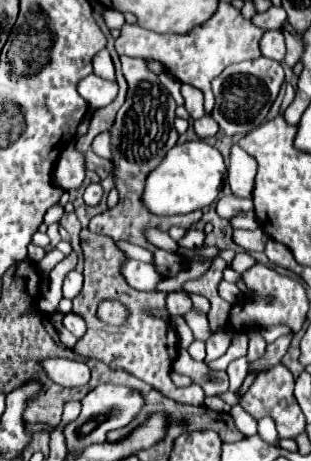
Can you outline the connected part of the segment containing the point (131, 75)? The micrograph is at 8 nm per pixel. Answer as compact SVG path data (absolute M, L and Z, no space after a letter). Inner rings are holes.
M123 55L121 65L123 65L123 75L129 83L129 91L127 91L125 103L121 105L121 109L117 113L113 127L111 127L113 181L119 191L119 203L101 215L95 215L89 223L89 229L93 233L111 237L113 241L129 241L133 245L153 251L153 255L155 255L153 263L159 269L161 277L173 277L187 265L187 261L181 257L177 259L177 253L167 253L167 251L155 247L153 243L149 243L145 237L145 231L149 227L157 227L161 231L169 231L173 225L191 227L195 221L201 219L201 211L193 211L189 215L175 215L173 219L157 219L155 215L149 215L149 211L145 211L145 207L141 207L141 191L143 191L145 177L149 175L149 171L155 169L163 161L167 151L177 143L179 133L173 127L177 103L171 97L171 93L167 91L167 87L163 87L159 83L157 75L149 69L145 59L133 59L133 57Z

